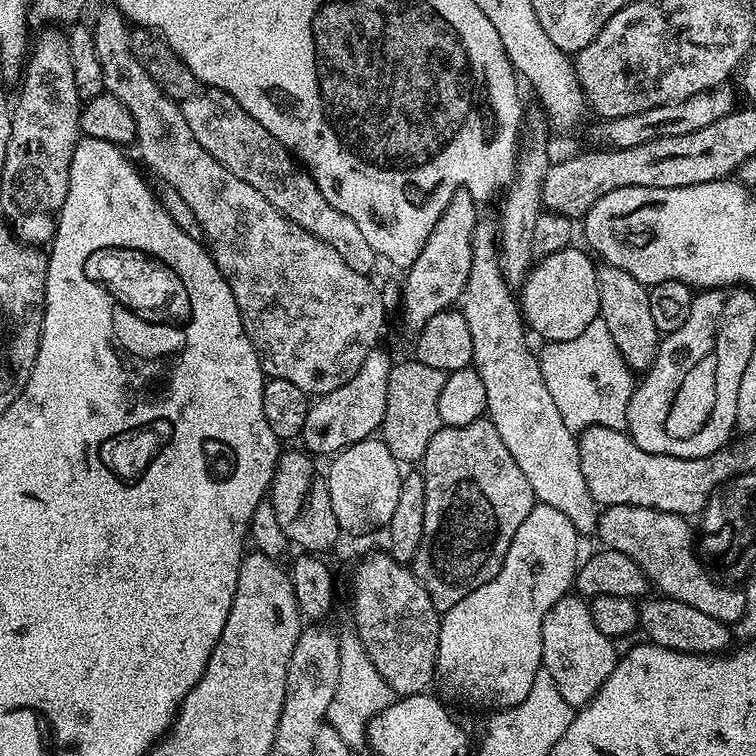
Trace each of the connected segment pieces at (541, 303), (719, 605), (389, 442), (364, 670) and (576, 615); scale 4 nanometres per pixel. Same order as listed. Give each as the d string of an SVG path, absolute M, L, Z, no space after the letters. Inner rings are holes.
M569 246L539 257L524 277L523 284L519 285L518 303L522 319L531 331L533 328L541 336L541 341L566 342L570 338L578 338L578 334L582 334L582 330L586 330L586 326L600 315L597 265L592 264L593 257L583 247L576 247Z
M609 504L603 509L598 536L604 539L603 547L618 550L626 554L626 558L634 558L634 562L638 562L650 577L651 583L664 591L661 593L667 599L686 602L686 606L694 606L694 610L702 610L702 614L710 614L710 618L718 618L729 626L735 625L748 608L748 593L743 587L727 588L716 581L719 579L708 571L698 555L688 524L685 517L660 512L657 508Z
M415 358L393 363L386 386L386 414L382 425L382 439L398 461L423 461L430 438L442 427L438 418L438 394L442 394L444 377L442 369L423 365Z
M348 628L340 632L338 656L338 683L335 686L334 696L330 700L325 716L326 722L337 730L342 740L349 747L356 748L365 741L367 735L367 722L377 713L387 708L394 700L394 693L389 684L378 674L377 667L370 661L369 655L362 646L361 638Z
M567 594L554 603L542 622L542 667L550 670L562 698L579 710L591 702L598 690L610 678L618 659L613 637L602 634L594 626L591 607L579 595Z

